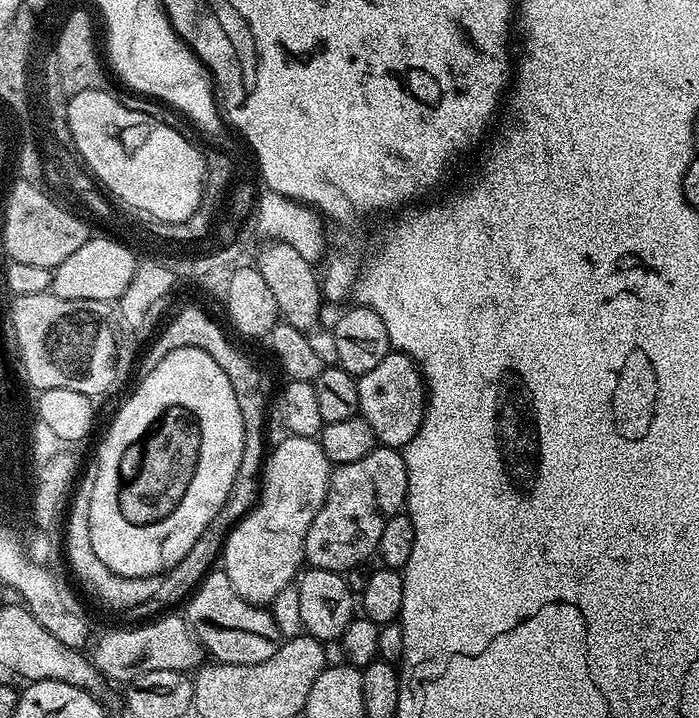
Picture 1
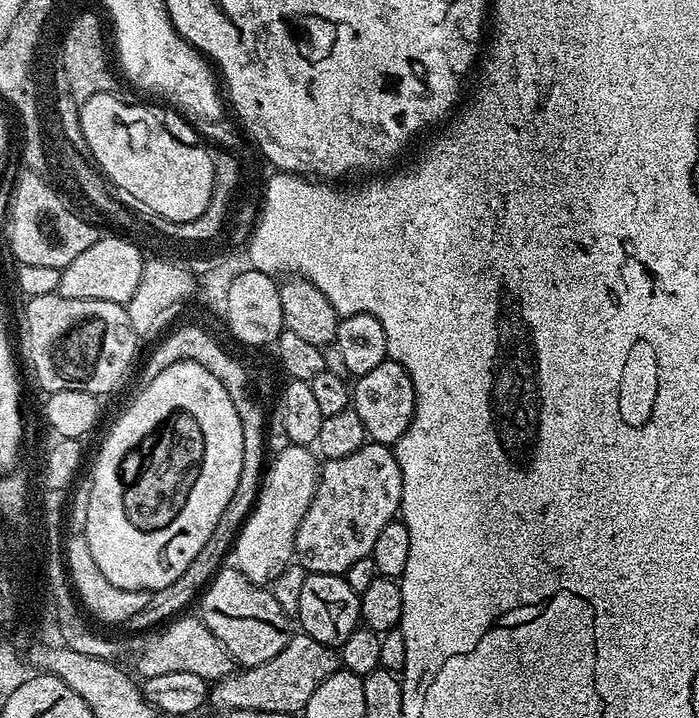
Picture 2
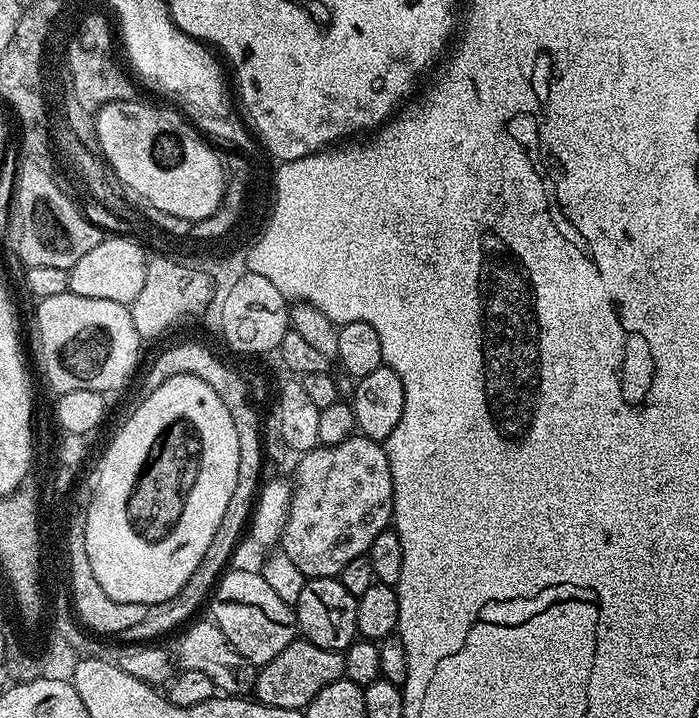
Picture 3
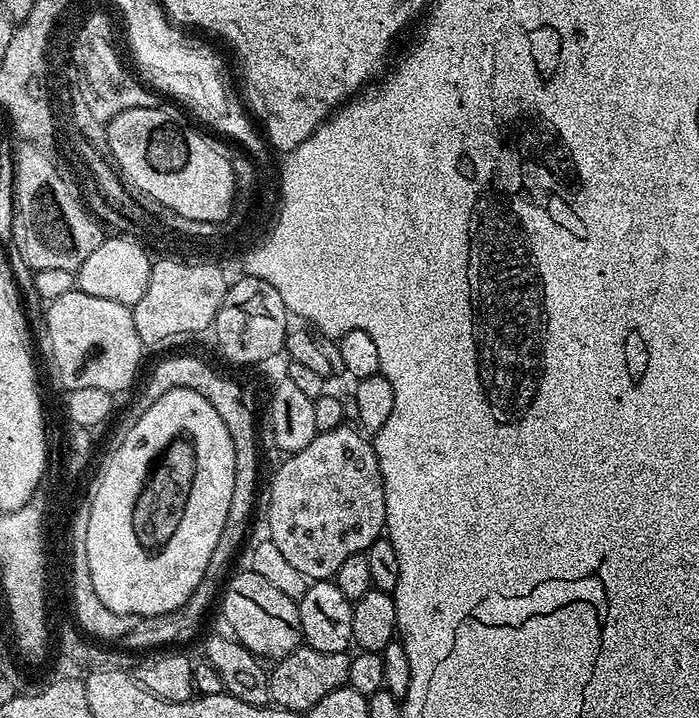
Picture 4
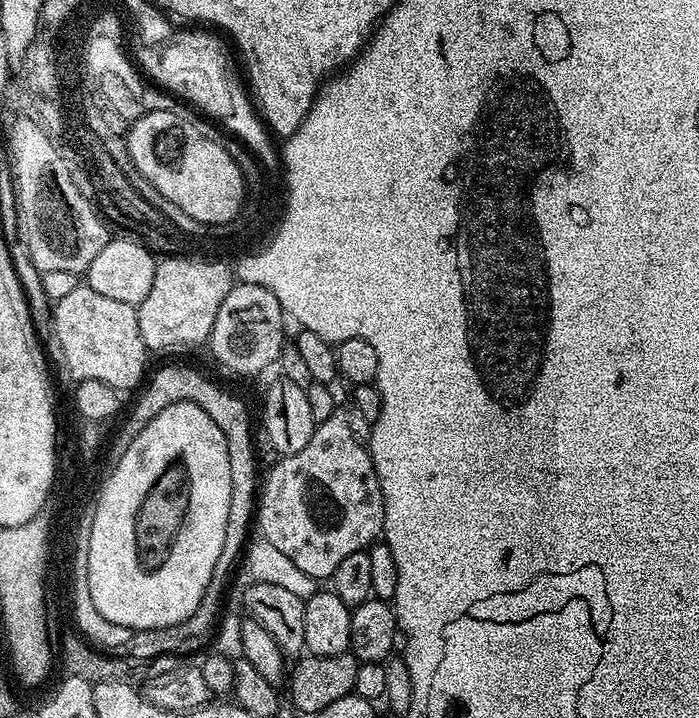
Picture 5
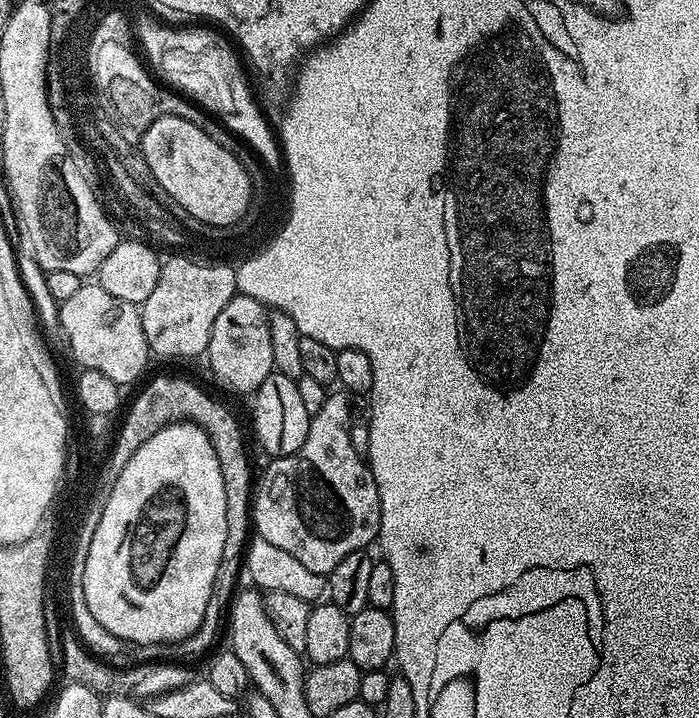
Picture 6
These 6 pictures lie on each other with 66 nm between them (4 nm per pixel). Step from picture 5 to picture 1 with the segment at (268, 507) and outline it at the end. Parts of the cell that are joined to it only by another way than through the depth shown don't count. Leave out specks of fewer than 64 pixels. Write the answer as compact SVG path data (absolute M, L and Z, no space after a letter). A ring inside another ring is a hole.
M377 446L366 458L358 458L358 462L346 462L333 467L330 486L326 498L322 502L322 510L310 522L310 530L306 534L304 559L313 568L330 570L346 574L352 568L359 568L377 555L378 538L382 538L382 530L390 518L394 518L405 507L408 499L408 479L406 478L406 462L403 451L395 448Z

